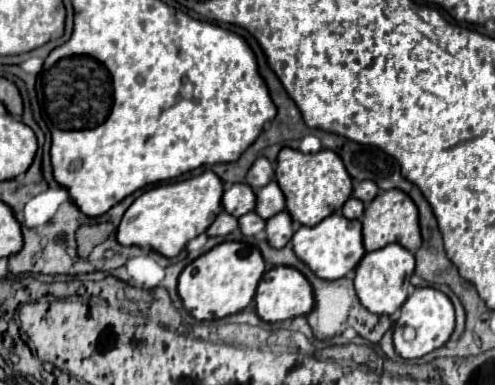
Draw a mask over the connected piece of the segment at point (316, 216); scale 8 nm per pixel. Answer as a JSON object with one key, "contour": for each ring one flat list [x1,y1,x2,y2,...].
{"contour":[[282,148,276,166,276,182,286,196,286,208,290,216,304,226,316,226,330,214,338,212,352,194,352,178,342,158,332,150,304,154,294,148]]}

